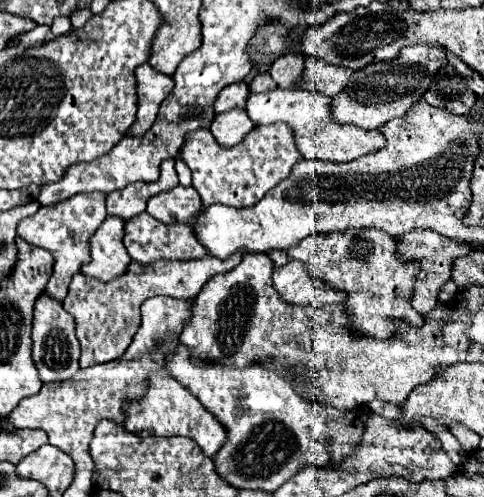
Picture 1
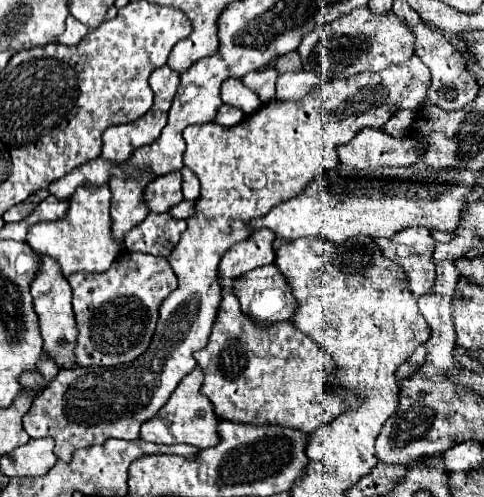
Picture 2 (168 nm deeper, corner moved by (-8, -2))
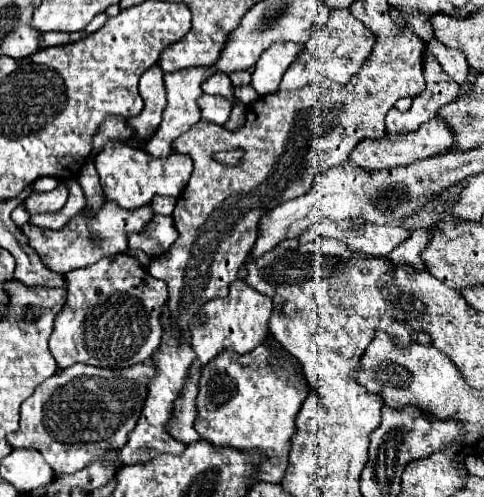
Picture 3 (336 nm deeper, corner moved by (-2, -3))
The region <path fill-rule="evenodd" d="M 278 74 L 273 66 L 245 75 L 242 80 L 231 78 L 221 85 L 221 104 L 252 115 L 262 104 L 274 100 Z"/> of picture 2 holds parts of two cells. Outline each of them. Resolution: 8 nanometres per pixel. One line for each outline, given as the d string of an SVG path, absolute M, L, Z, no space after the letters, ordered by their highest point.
M273 66L260 71L254 71L245 75L242 81L244 86L259 97L261 103L268 103L268 100L274 100L276 95L276 83L278 74Z
M231 78L221 85L221 104L243 111L245 115L252 115L262 104L256 94L244 86L242 80Z

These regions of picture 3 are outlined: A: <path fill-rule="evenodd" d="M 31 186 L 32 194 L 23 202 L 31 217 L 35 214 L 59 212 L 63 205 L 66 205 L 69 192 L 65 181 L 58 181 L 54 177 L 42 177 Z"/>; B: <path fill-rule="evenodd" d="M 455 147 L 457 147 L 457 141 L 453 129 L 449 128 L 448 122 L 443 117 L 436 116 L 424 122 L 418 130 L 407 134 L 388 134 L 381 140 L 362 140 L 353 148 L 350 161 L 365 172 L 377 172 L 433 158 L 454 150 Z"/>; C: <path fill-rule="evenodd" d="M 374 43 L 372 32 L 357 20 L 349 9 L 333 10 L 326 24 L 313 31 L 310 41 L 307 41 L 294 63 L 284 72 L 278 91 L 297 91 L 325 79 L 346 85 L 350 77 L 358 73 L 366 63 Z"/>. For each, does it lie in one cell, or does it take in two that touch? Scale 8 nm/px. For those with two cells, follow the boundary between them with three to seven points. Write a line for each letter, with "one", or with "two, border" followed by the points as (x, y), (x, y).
A: two, border (58, 181), (56, 186), (49, 191), (33, 191)
B: one
C: one

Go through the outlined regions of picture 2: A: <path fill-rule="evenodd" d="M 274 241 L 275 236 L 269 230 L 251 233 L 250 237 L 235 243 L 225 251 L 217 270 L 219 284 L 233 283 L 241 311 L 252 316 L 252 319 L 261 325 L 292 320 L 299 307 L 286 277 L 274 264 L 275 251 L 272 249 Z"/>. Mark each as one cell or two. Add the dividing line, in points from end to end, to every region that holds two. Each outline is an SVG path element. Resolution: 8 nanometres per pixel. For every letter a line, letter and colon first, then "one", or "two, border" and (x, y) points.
A: two, border (273, 263), (253, 267), (232, 282)

